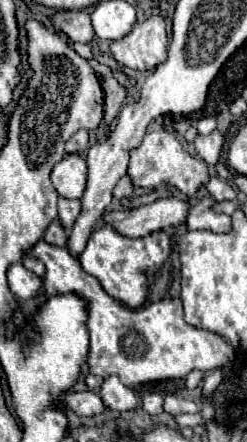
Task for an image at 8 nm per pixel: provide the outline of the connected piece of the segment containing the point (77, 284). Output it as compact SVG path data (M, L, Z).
M39 240L31 252L45 266L45 292L55 294L77 294L87 304L87 330L89 330L89 354L87 366L89 372L101 378L117 374L125 386L137 386L155 380L185 378L191 370L213 370L231 362L231 346L215 332L195 328L183 318L181 298L159 298L157 302L147 302L141 308L127 308L115 298L107 296L97 278L87 274L79 260L59 246L51 246L45 240Z

